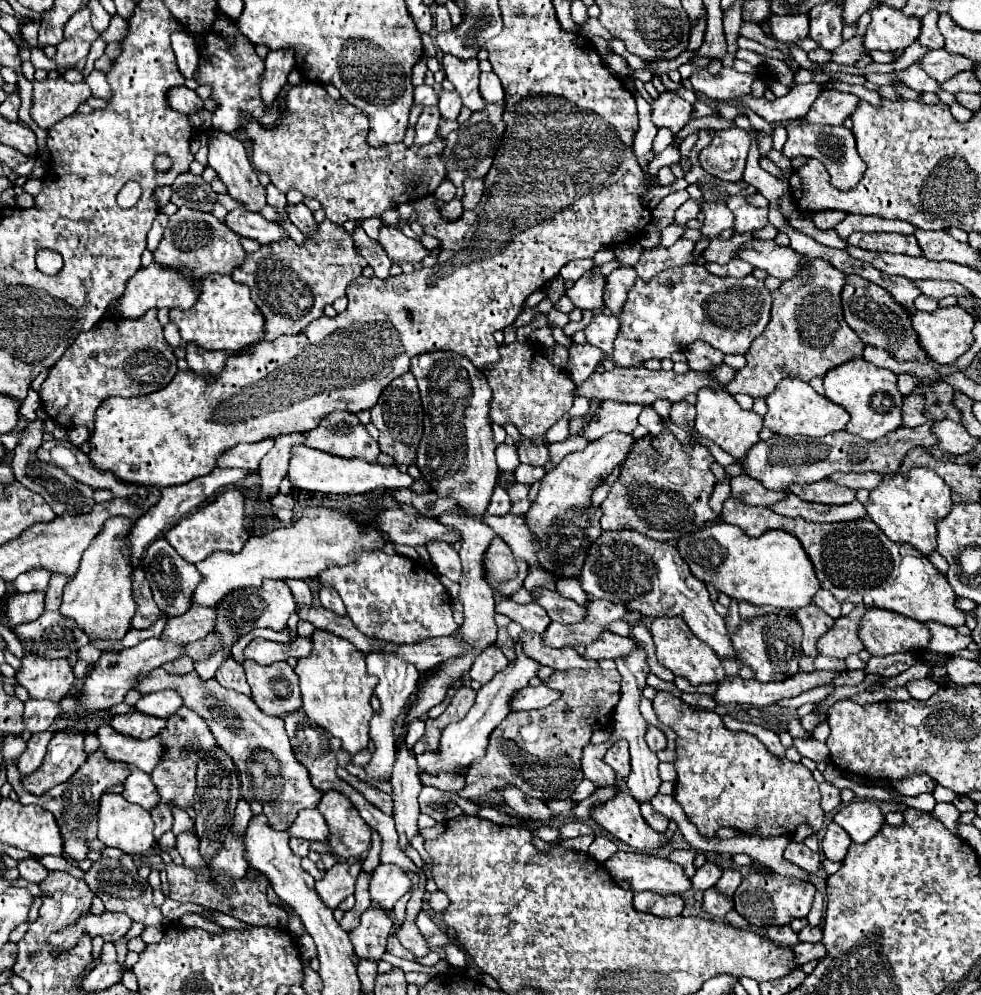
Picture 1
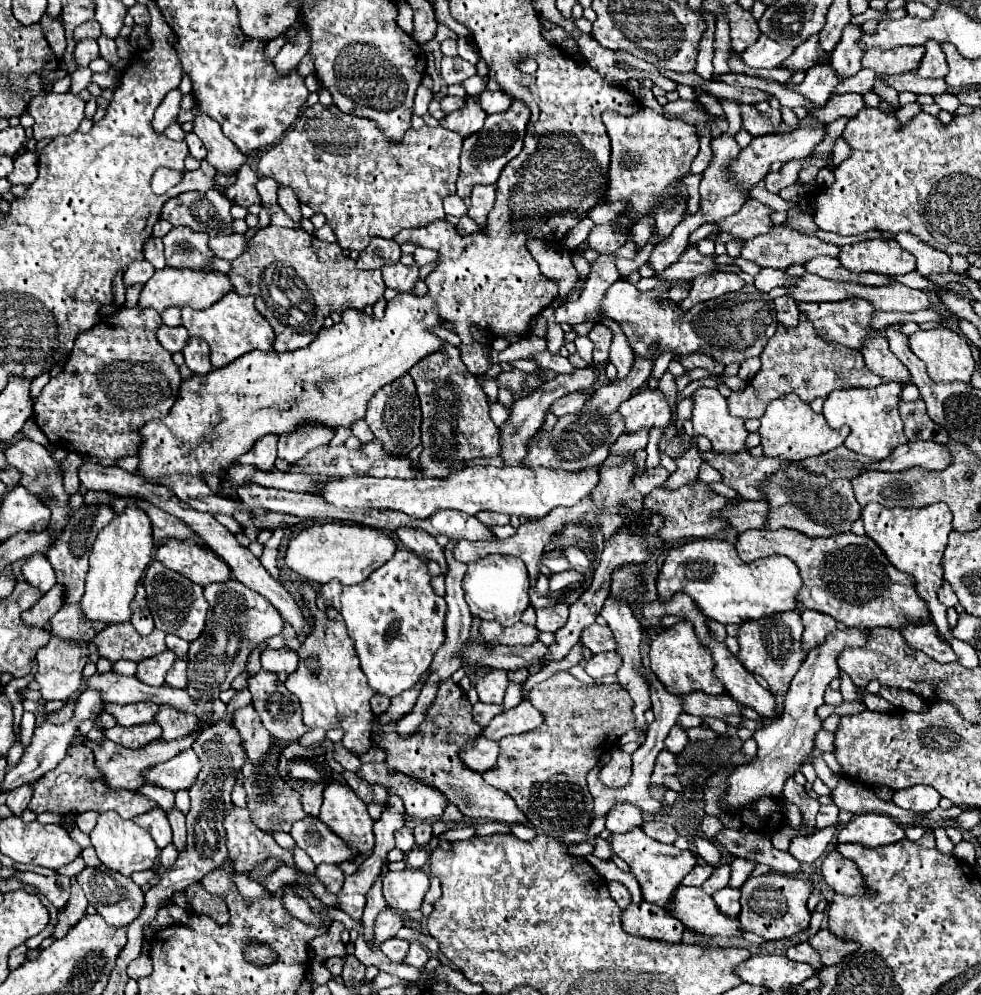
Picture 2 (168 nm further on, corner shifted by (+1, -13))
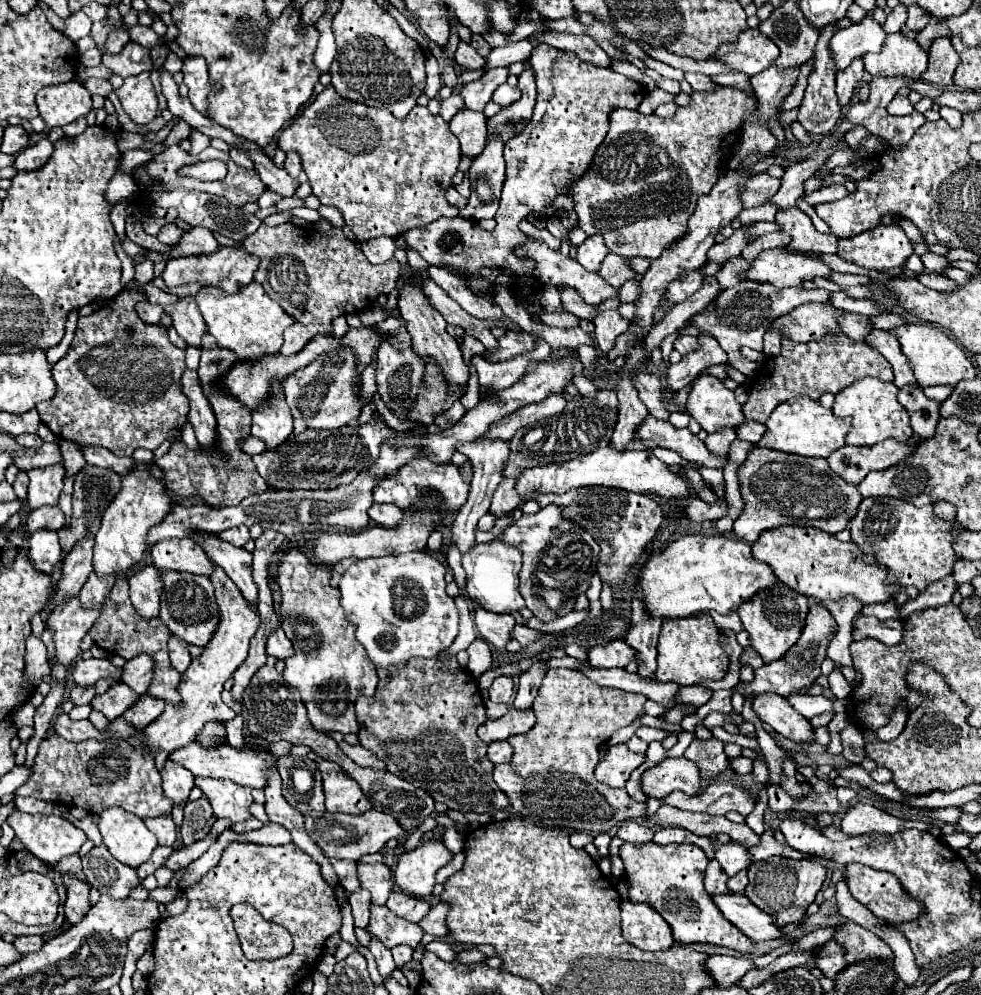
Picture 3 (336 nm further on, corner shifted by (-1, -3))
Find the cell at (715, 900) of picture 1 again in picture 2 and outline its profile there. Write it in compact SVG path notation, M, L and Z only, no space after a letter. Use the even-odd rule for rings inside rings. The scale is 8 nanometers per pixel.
M730 887L720 889L718 893L712 895L712 899L718 905L720 913L724 913L730 919L738 917L738 913L740 913L740 903L738 903L740 901L740 889L730 889Z

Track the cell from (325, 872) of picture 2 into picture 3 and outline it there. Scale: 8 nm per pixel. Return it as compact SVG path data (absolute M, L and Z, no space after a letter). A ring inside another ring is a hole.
M330 859L330 863L336 869L342 887L348 893L360 891L360 879L358 879L358 871L356 871L356 863L352 863L352 861L336 861L336 859Z

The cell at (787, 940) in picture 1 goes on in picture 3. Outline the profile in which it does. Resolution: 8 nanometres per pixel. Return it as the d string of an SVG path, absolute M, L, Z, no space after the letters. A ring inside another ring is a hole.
M828 941L828 943L824 943L824 955L820 955L820 959L816 959L816 965L828 979L836 979L838 973L842 973L848 967L844 955L846 955L846 949L840 943Z

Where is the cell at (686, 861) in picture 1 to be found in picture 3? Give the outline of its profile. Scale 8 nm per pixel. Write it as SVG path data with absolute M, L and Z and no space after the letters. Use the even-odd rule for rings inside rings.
M712 859L708 863L708 869L706 869L706 877L704 877L704 887L710 895L728 895L728 887L726 887L726 881L728 881L728 875L722 871L720 863L716 859Z

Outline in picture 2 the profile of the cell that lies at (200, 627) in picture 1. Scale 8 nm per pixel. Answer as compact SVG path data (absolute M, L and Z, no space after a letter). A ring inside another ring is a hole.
M166 649L150 659L144 659L138 663L138 673L136 677L140 681L146 681L148 685L162 685L168 669L176 663L178 655L172 649Z

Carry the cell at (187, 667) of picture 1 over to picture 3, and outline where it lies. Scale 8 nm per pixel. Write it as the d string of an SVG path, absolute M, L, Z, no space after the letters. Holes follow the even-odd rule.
M174 635L168 639L168 655L170 655L170 663L172 667L178 671L178 673L184 673L190 665L190 653L188 653L188 647L176 639Z

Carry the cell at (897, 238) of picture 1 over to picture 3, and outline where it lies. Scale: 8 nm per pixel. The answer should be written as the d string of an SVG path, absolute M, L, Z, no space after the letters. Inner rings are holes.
M880 225L852 239L838 239L838 255L864 269L902 267L912 253L912 243L898 225Z

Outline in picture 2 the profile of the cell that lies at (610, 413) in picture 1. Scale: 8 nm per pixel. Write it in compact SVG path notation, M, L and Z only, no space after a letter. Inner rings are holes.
M638 391L626 399L618 413L624 419L626 433L636 433L640 429L666 427L670 423L670 407L660 391Z

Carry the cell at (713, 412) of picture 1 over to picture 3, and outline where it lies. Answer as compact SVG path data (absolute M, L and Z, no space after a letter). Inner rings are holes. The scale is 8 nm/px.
M702 371L692 383L686 411L702 425L706 433L716 433L724 427L738 429L744 423L740 403L734 399L734 391L726 389L724 383Z

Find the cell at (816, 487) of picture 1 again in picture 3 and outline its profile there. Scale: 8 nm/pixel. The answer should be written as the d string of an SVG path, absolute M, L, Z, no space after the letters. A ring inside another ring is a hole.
M754 447L740 465L738 479L744 511L734 521L734 535L750 545L758 541L760 533L782 525L818 527L830 535L836 535L848 527L862 501L860 491L836 477L826 459L798 457L774 449Z

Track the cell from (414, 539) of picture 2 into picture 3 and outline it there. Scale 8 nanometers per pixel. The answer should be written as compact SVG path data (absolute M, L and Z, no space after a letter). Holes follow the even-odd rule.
M374 503L370 507L370 513L368 515L370 515L370 519L374 523L378 523L382 527L394 527L396 523L400 523L404 511L398 509L396 505L378 505L378 503Z

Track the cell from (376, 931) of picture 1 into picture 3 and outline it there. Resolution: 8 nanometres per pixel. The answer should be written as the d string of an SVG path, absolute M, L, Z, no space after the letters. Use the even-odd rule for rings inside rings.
M394 891L386 903L386 907L390 911L394 911L396 915L418 923L420 919L424 919L424 915L430 911L430 903L424 899L416 899L414 895L406 895L402 891Z

